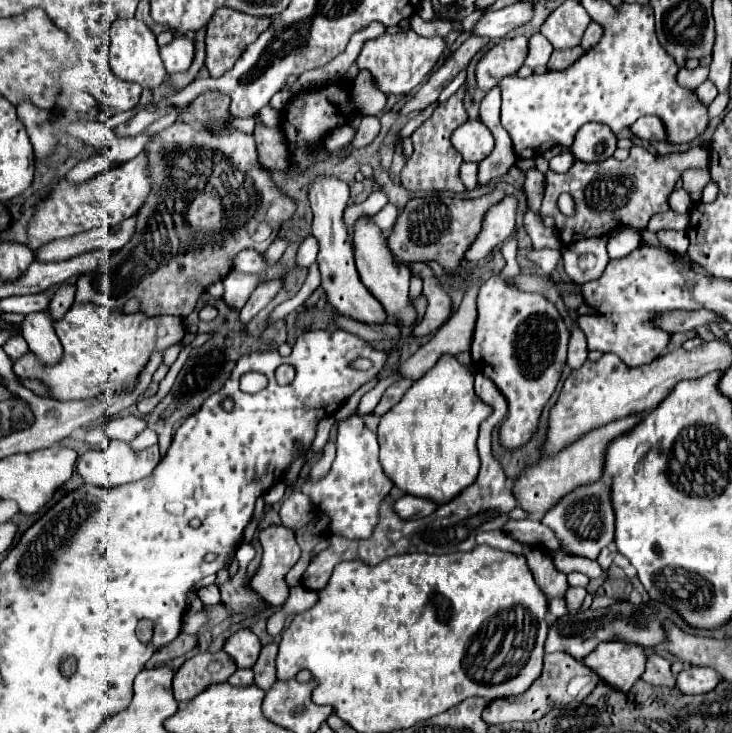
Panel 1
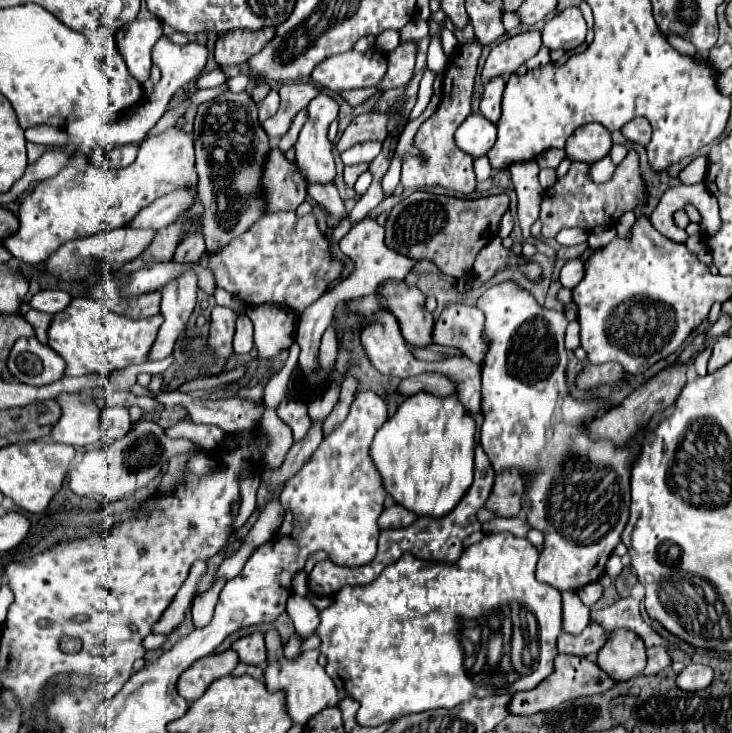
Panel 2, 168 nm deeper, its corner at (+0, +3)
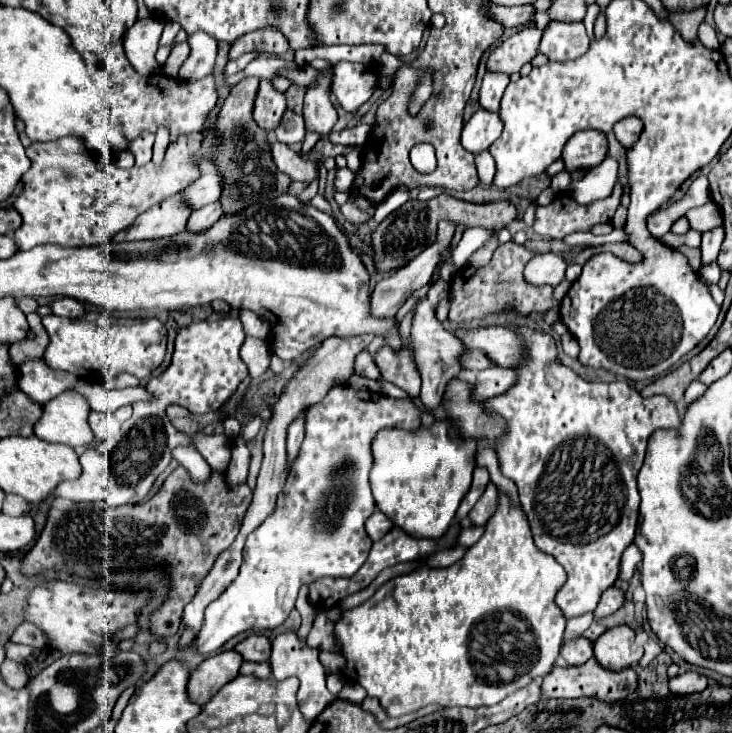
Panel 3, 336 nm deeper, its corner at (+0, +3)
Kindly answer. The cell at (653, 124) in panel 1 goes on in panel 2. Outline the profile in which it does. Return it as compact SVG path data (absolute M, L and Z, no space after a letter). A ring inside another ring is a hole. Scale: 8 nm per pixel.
M633 118L631 122L627 122L623 128L621 128L621 134L635 142L635 144L641 144L641 146L647 146L649 140L651 140L651 126L645 118Z

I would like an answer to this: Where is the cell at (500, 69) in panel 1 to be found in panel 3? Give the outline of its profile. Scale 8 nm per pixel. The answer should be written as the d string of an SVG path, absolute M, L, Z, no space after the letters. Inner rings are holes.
M527 26L519 32L515 32L511 38L507 38L503 44L499 44L489 60L487 70L489 72L503 72L503 74L515 74L521 70L523 64L531 62L539 52L543 30L535 26Z

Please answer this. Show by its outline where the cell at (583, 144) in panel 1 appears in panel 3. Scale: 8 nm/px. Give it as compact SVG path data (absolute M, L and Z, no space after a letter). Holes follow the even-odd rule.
M581 130L569 138L563 148L563 162L569 172L589 170L607 156L607 138L599 130Z

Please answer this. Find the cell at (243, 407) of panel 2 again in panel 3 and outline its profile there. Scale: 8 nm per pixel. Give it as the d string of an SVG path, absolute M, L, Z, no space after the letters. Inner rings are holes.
M123 373L115 376L114 384L88 383L79 380L79 386L75 386L77 392L87 396L91 404L91 412L105 412L115 414L117 408L125 404L133 404L137 400L149 400L153 394L147 392L145 386L132 386L124 388L124 380L131 380L131 374Z

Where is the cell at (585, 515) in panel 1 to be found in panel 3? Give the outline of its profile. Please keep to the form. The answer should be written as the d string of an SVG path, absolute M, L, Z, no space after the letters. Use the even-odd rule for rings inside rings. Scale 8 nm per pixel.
M517 326L517 334L523 340L523 362L515 366L519 380L515 382L515 388L509 388L503 392L503 396L483 400L483 408L487 414L499 414L507 424L505 434L495 442L499 468L503 476L511 478L519 488L519 500L529 518L535 546L551 554L567 574L567 580L559 588L555 602L563 610L565 618L571 618L595 610L601 592L613 586L617 580L621 552L633 542L637 530L637 472L643 466L647 440L657 428L677 428L681 416L669 398L643 398L623 380L603 384L585 382L579 378L571 368L559 362L553 330ZM579 436L593 438L595 446L563 446Z

